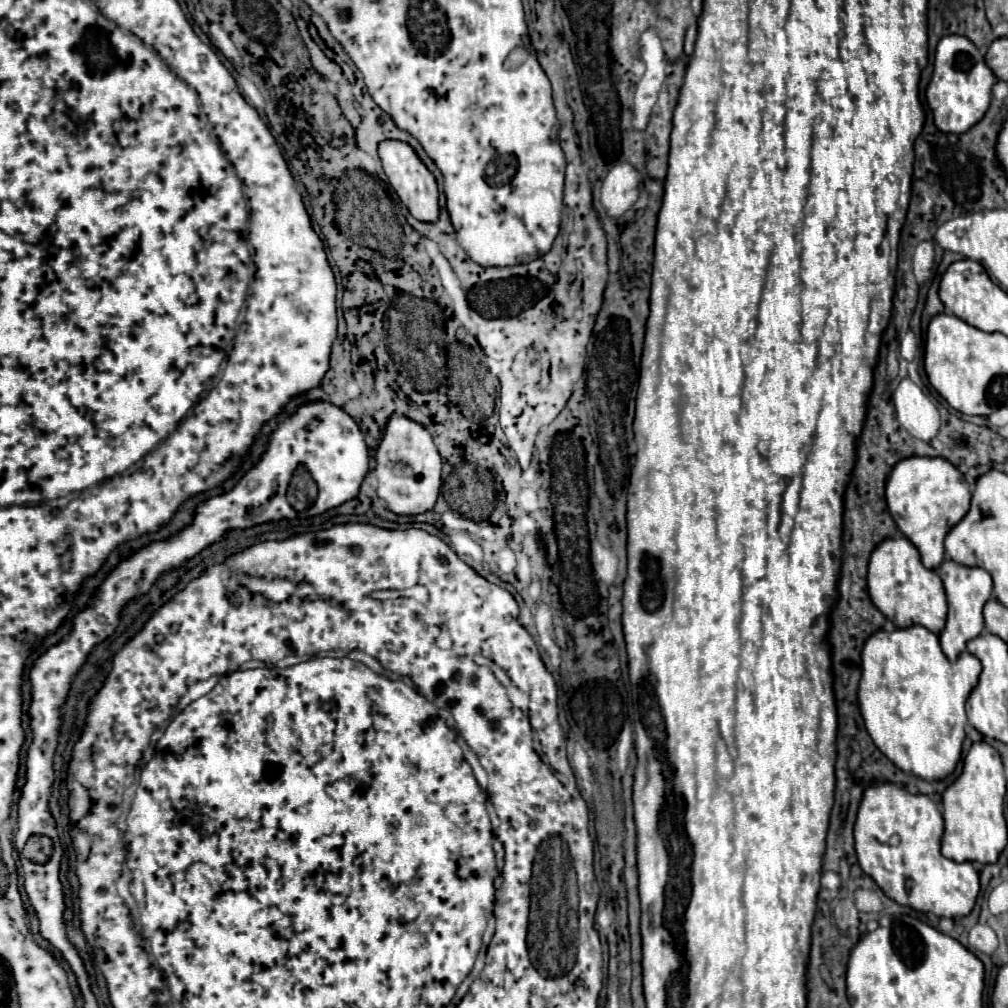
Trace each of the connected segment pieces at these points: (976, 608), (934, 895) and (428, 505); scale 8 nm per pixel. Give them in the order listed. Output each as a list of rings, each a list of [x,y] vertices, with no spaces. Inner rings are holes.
[[[945,559],[935,571],[943,581],[943,587],[947,593],[947,603],[949,603],[947,625],[941,631],[939,641],[941,641],[945,657],[949,661],[955,661],[965,651],[965,643],[983,633],[983,607],[993,595],[993,581],[985,569],[963,567],[951,559]]]
[[[891,783],[871,785],[855,821],[855,849],[861,869],[899,905],[937,917],[965,917],[979,895],[979,873],[971,863],[955,863],[941,855],[943,817],[927,795],[911,795]]]
[[[393,413],[375,449],[375,461],[373,473],[377,477],[377,495],[387,503],[387,509],[397,515],[417,515],[433,509],[441,489],[441,455],[431,433],[421,423]]]

